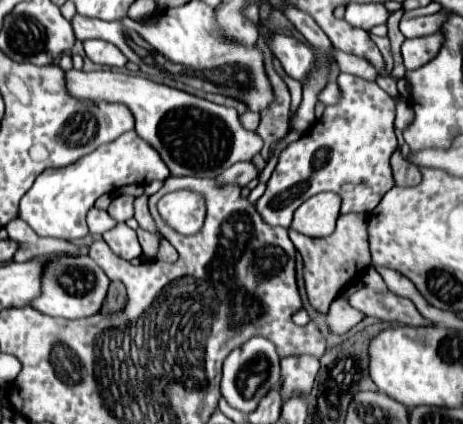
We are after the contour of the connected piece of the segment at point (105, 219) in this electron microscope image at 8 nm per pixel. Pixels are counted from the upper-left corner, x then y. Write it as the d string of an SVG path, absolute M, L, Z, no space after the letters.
M92 208L88 212L88 228L90 228L90 234L104 234L108 232L110 228L114 228L118 222L108 214L108 210L98 210L98 208Z

